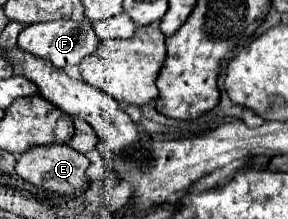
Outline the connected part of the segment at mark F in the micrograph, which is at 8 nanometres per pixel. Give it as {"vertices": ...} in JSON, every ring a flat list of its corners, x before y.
{"vertices":[[47,21,47,23,35,23,35,25,27,25,21,33,19,33,19,41,17,41,17,49,23,53,31,53,35,57,47,59,53,63,53,67,63,69,67,65,79,65,87,55,91,55,97,49,99,37,93,31,91,21]]}

